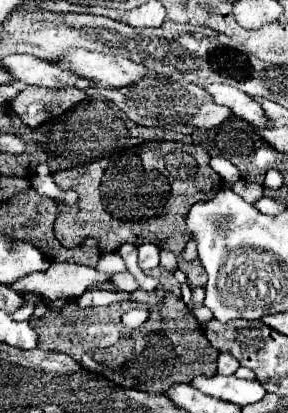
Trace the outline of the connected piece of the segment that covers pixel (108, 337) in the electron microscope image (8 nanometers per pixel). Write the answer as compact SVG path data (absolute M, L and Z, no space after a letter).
M23 294L23 298L37 302L29 324L39 336L37 346L41 350L69 354L83 368L101 374L121 388L161 394L179 382L191 384L195 376L217 374L219 350L209 344L201 324L175 294L167 294L163 308L151 312L141 328L123 326L111 312L113 306L83 310L77 306L77 300L49 302L33 294Z

